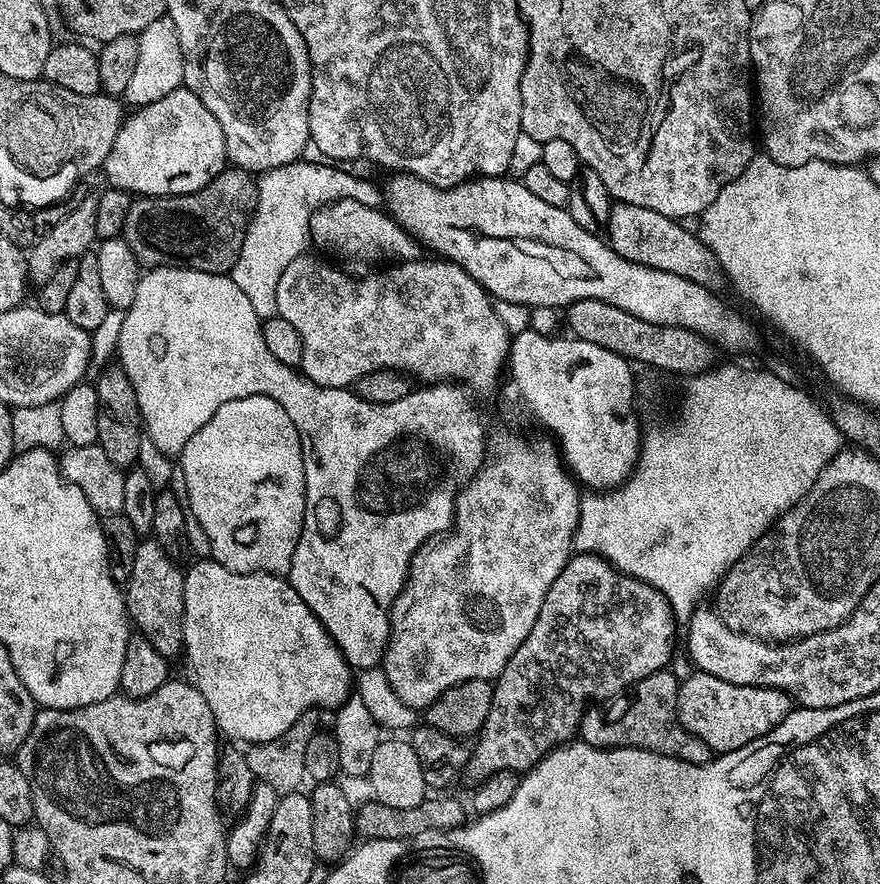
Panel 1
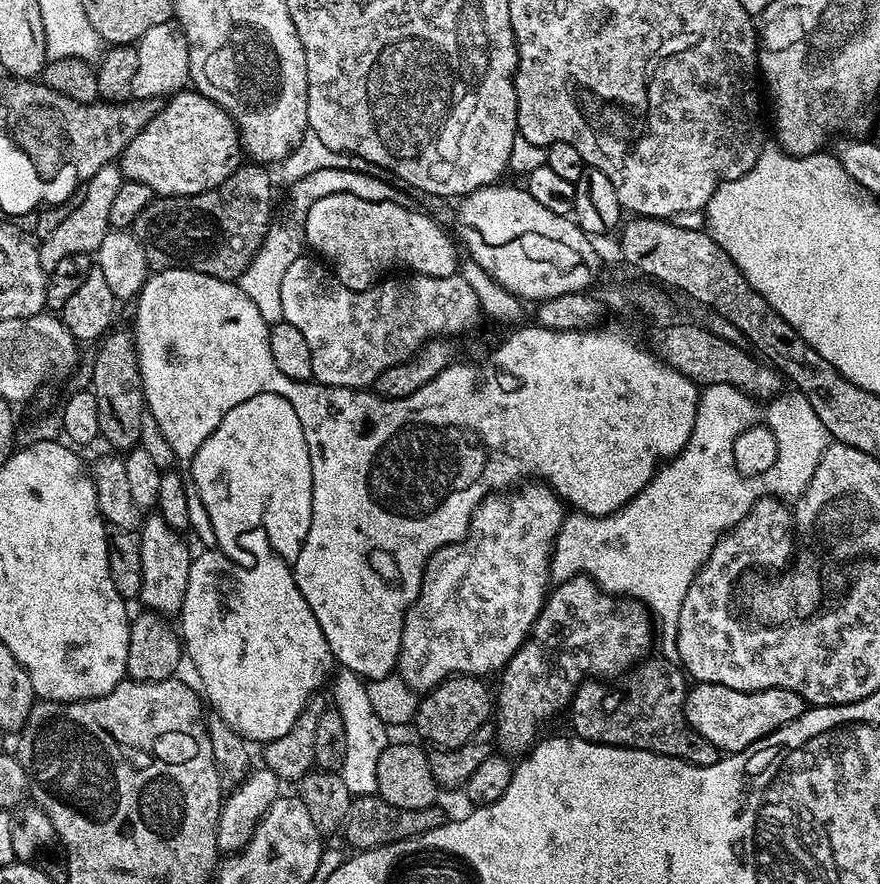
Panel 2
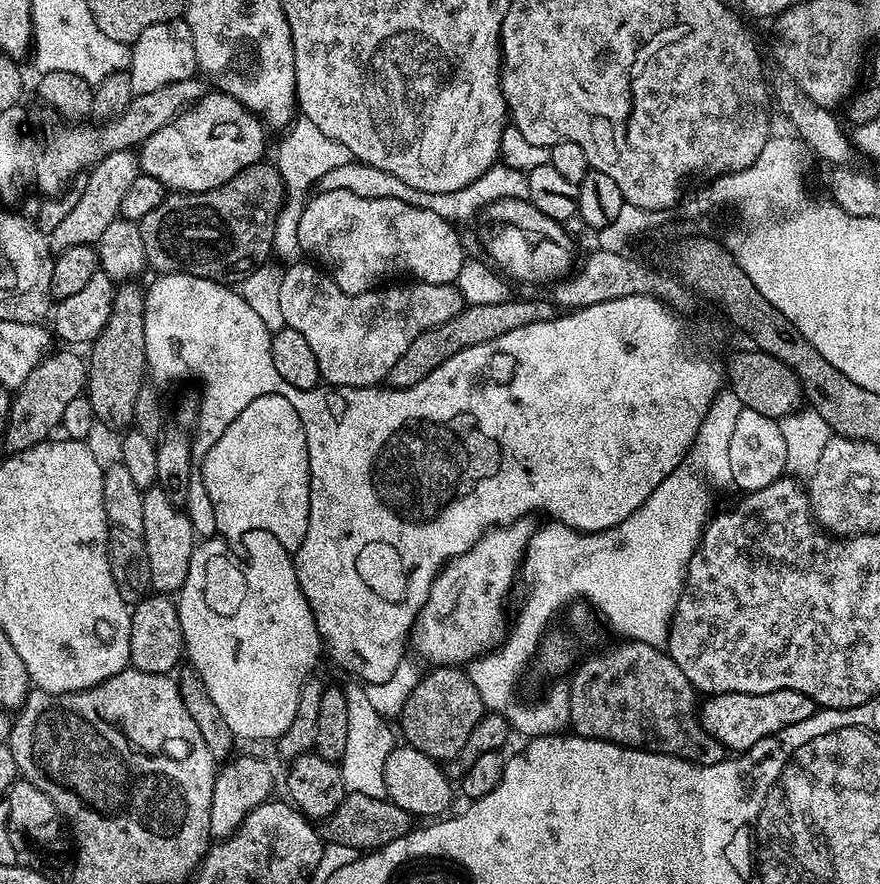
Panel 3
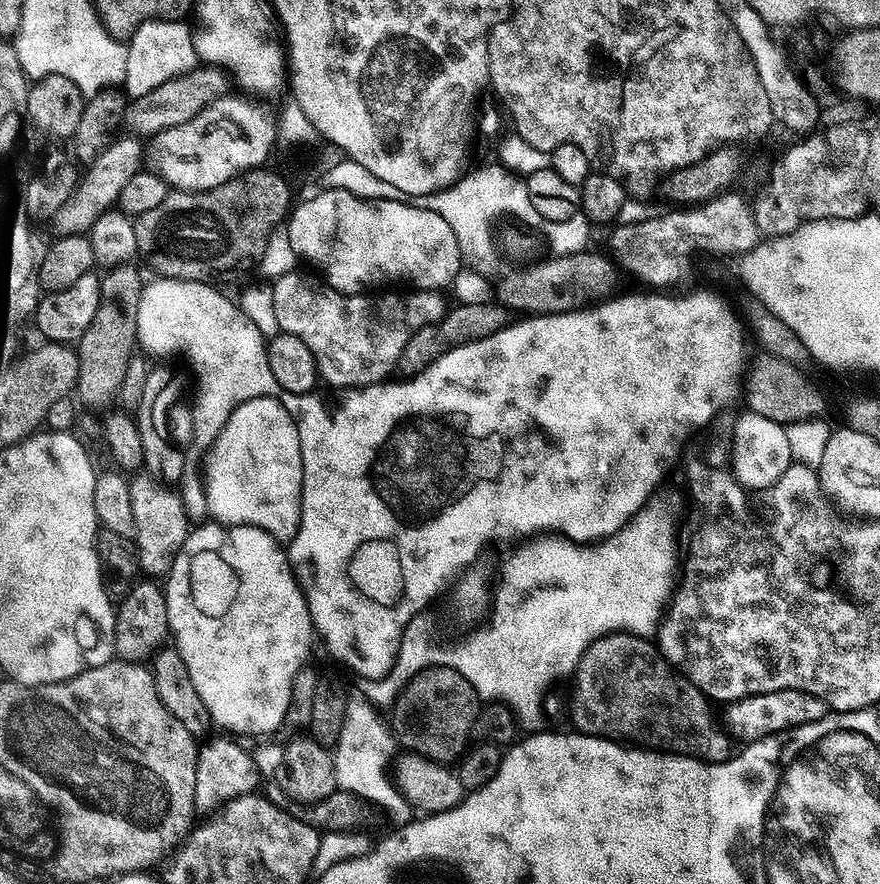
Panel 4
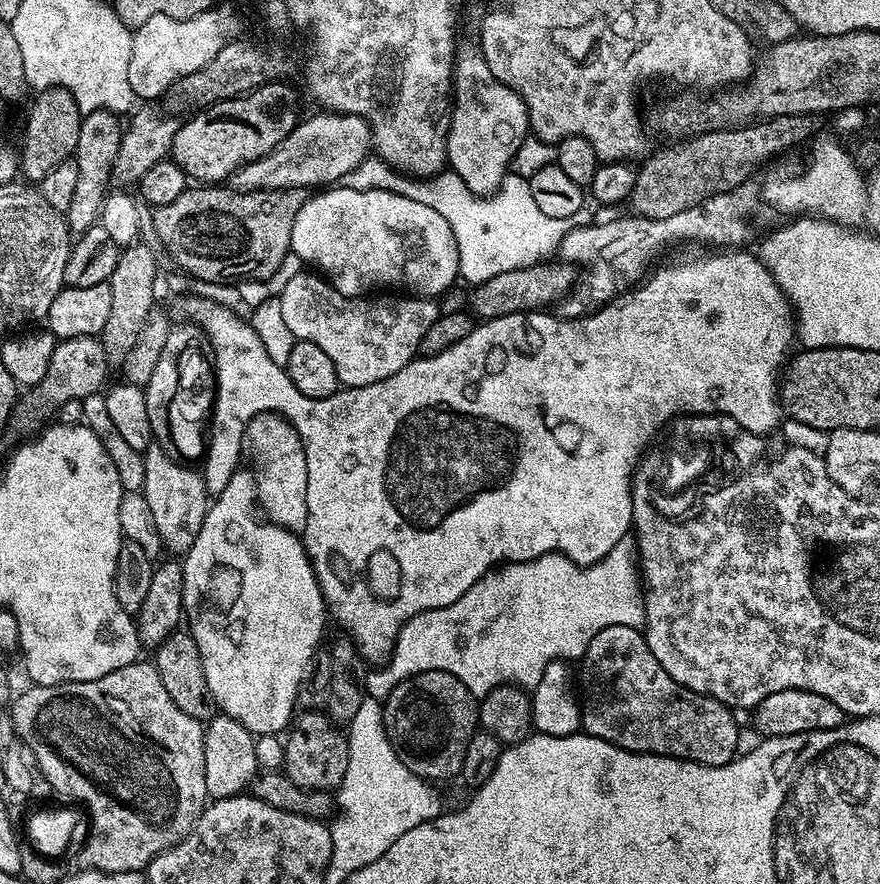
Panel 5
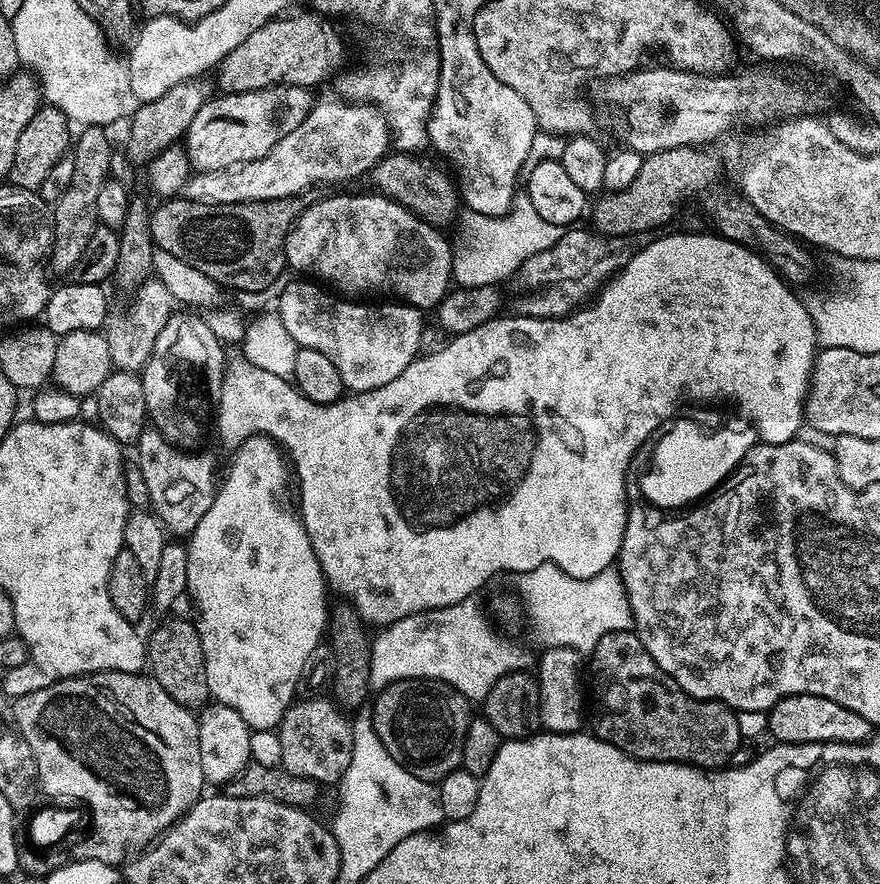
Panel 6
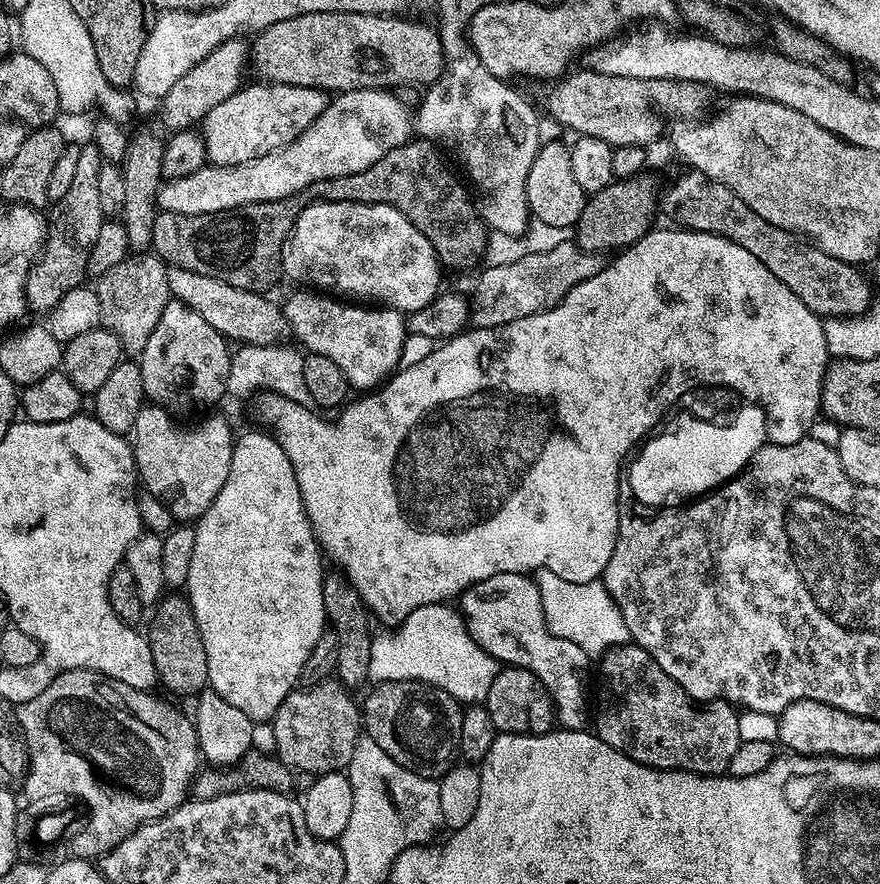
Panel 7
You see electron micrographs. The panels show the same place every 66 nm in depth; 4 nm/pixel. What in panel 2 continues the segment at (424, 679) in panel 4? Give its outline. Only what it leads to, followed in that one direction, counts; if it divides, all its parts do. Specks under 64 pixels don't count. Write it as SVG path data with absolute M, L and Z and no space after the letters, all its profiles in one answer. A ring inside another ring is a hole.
M448 676L430 691L419 697L420 705L416 708L416 728L436 748L461 748L477 735L484 723L489 723L494 712L494 696L488 693L485 681L479 676Z

